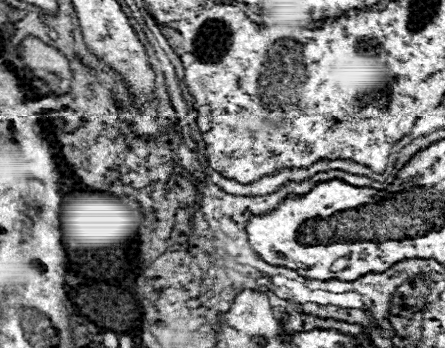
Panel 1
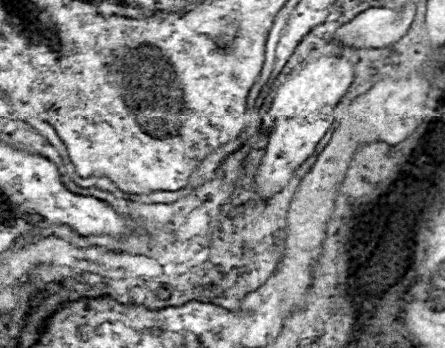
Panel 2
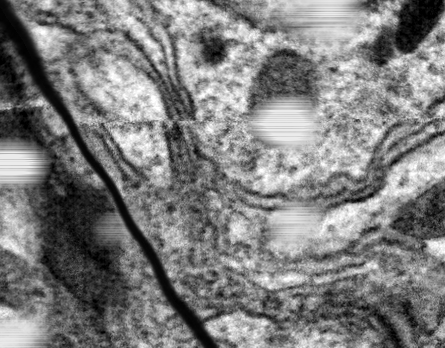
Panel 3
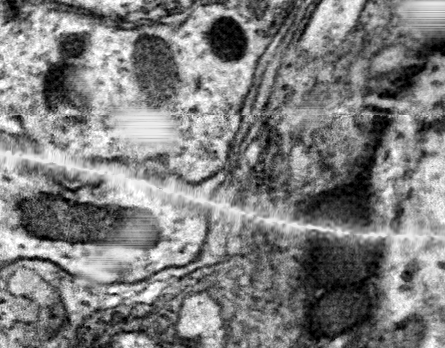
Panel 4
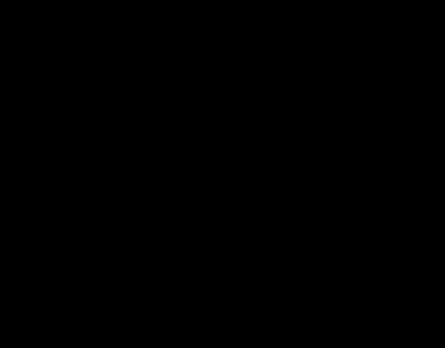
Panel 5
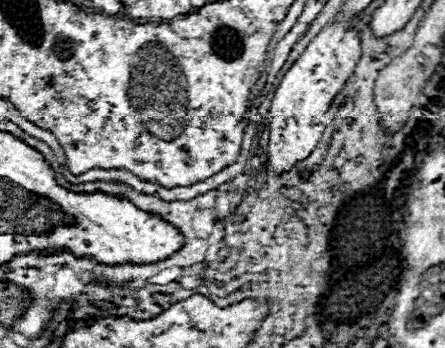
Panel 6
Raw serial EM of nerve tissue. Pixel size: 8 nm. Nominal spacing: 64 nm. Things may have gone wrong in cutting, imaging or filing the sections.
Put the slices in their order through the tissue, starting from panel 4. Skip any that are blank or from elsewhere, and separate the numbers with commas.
4, 1, 6, 3, 2

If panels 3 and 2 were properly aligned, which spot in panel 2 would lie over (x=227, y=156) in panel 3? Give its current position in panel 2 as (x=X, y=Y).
(x=211, y=151)

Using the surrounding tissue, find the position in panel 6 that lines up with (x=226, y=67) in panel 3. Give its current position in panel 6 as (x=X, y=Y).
(x=210, y=61)

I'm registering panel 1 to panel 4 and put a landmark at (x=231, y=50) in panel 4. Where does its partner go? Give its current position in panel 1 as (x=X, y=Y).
(x=206, y=51)

